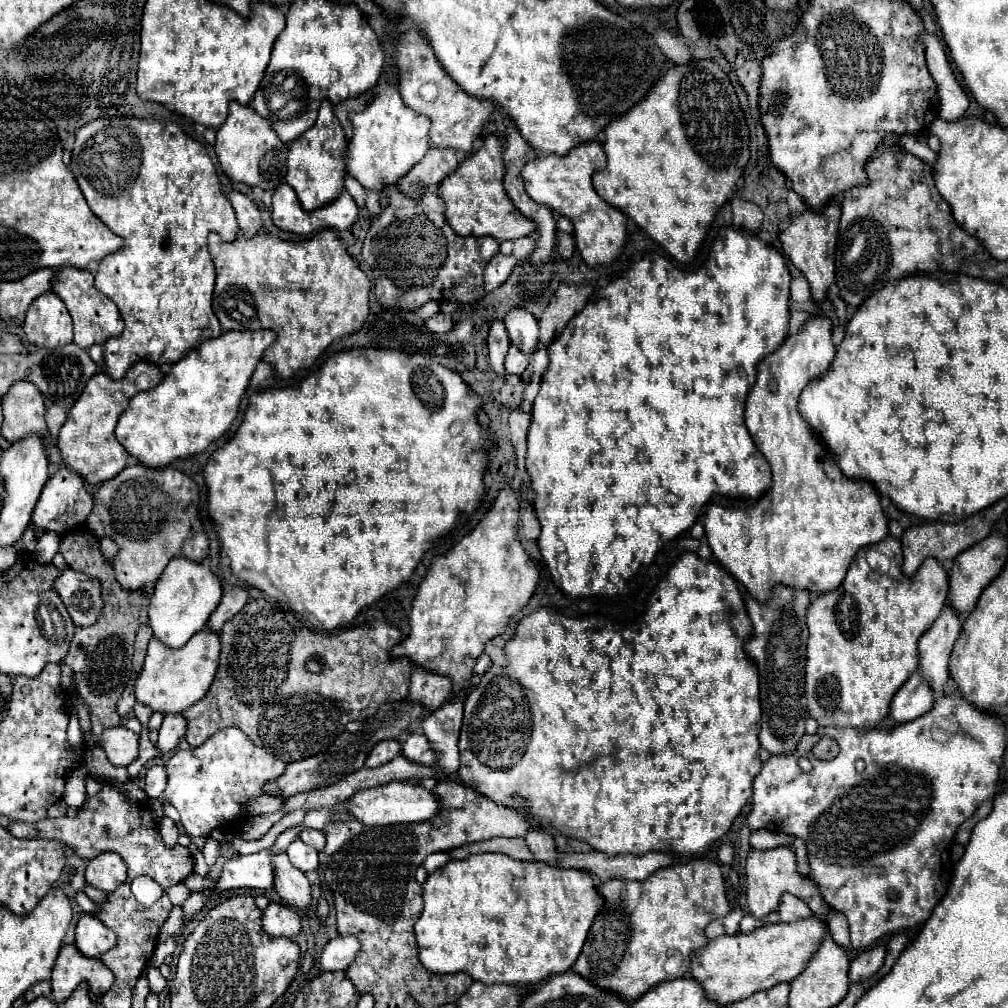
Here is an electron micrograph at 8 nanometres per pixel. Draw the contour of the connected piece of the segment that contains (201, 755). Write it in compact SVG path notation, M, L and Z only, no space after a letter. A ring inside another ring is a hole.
M223 728L197 748L177 750L167 760L167 788L151 802L155 820L163 818L161 802L169 800L183 818L183 828L189 836L209 836L215 828L237 832L241 814L251 798L263 796L265 786L285 774L287 762L255 746L239 728Z

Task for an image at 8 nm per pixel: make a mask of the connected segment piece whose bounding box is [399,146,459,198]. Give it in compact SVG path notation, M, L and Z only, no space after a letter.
M429 146L429 150L423 156L423 160L419 164L415 164L411 168L411 172L407 172L399 180L399 188L407 196L415 198L415 196L419 196L419 192L413 190L415 182L421 182L423 186L437 186L457 166L459 166L459 160L457 160L457 152L453 152L453 148L435 148L435 146Z

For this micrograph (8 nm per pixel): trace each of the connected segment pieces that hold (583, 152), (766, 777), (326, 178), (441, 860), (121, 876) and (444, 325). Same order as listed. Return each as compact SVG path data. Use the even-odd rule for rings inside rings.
M587 140L573 146L565 156L559 154L539 156L535 162L525 164L521 172L525 190L535 202L545 204L553 212L559 212L561 216L569 218L575 230L573 232L575 246L589 266L613 262L619 256L627 236L625 214L613 208L611 204L605 204L605 200L595 192L591 184L593 172L603 166L605 166L605 152L601 144L597 140Z
M953 694L937 696L935 702L933 702L933 708L927 714L923 714L921 718L911 720L907 724L897 724L891 730L885 730L885 728L857 730L857 728L819 726L817 734L803 734L803 738L797 742L793 752L789 752L789 754L773 754L767 762L763 762L761 772L753 780L753 802L751 802L751 812L747 814L747 826L751 830L785 832L785 834L791 834L791 836L797 836L797 838L805 840L807 852L809 852L809 864L811 864L811 874L809 876L813 876L817 880L825 902L845 914L845 918L849 922L851 948L865 950L865 948L873 946L885 934L893 934L893 932L899 932L899 930L923 924L931 916L933 908L941 902L941 898L945 896L945 892L947 892L947 888L951 884L951 878L953 878L951 846L953 846L953 838L955 838L957 826L963 824L967 818L971 818L981 802L991 800L995 796L1005 748L1007 748L1007 722L999 714L995 714L995 712L987 712L987 710L975 708L961 694L959 696L953 696ZM823 736L831 736L839 744L839 754L833 760L817 760L811 754L811 746L819 738L823 738ZM797 758L807 758L811 762L811 766L813 766L811 772L803 772L799 768L799 764L797 764ZM855 760L863 760L865 762L865 770L863 772L857 772L853 768ZM889 890L893 890L897 896L893 898Z
M323 100L315 124L289 144L285 182L295 190L301 206L305 210L313 210L325 206L327 202L339 196L339 190L343 188L343 174L345 174L345 134L339 120L333 114L333 104L329 104L329 100Z
M435 852L435 854L429 854L427 858L425 858L425 862L423 862L423 868L427 870L427 872L433 872L435 868L441 868L445 862L449 862L451 858L447 856L447 854L443 854L443 852Z
M103 852L101 856L95 856L87 862L85 880L103 892L113 892L125 878L125 862L115 852Z
M439 312L437 316L425 320L425 326L427 326L431 332L435 332L435 334L445 334L445 332L449 332L449 330L453 328L453 322L451 322L451 316L449 316L449 314Z

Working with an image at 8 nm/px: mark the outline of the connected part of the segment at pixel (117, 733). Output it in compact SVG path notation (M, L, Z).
M115 726L105 728L103 734L97 738L97 744L105 750L111 764L127 766L131 760L137 758L139 736L125 726Z

